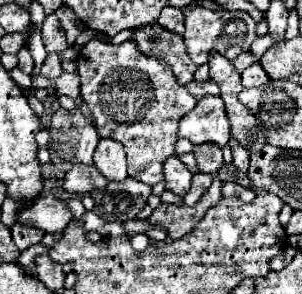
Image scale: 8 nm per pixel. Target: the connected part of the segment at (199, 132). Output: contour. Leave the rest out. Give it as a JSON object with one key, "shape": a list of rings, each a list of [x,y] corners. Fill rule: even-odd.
{"shape":[[[218,95],[202,97],[196,107],[182,117],[178,137],[184,137],[194,145],[216,143],[218,147],[224,147],[230,139],[224,101]]]}

